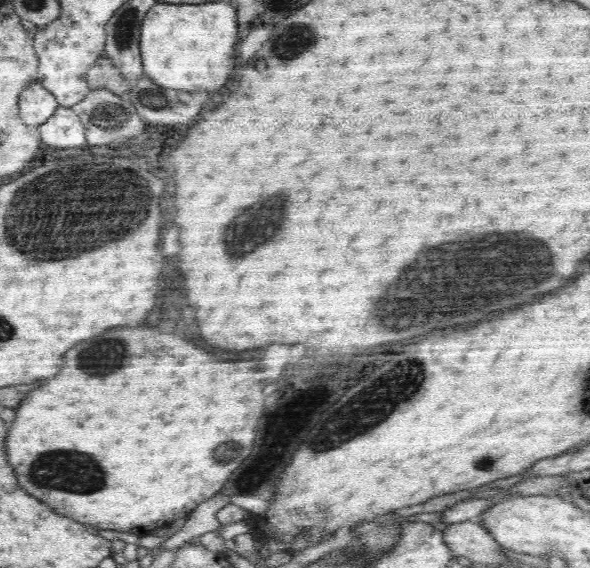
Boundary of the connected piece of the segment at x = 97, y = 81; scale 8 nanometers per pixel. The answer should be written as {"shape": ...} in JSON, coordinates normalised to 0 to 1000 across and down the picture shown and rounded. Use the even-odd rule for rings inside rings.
{"shape":[[[176,99],[153,120],[146,139],[153,158],[186,158],[193,165],[205,167],[224,155],[203,123]]]}

